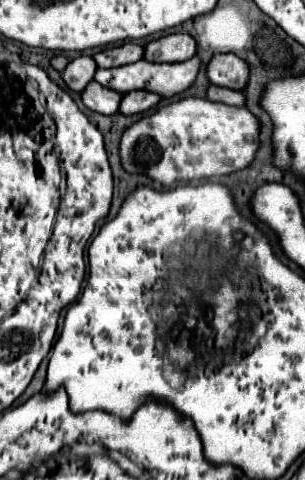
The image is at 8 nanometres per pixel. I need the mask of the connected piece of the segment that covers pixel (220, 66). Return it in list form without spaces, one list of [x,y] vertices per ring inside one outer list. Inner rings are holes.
[[[216,54],[208,64],[208,80],[216,86],[242,90],[248,84],[250,66],[236,54]]]

